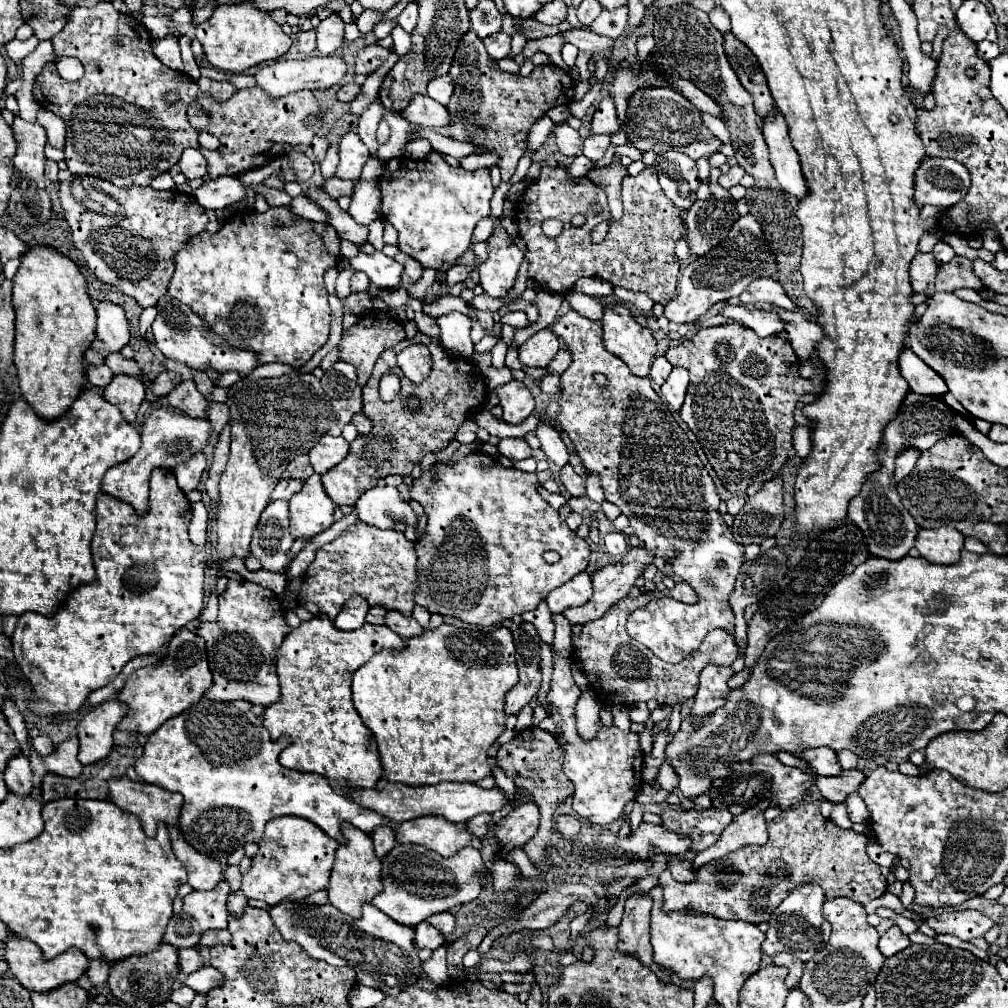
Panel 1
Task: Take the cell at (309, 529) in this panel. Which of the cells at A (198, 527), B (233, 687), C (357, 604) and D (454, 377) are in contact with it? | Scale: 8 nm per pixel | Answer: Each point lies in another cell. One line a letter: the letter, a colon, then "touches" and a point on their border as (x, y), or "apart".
A: apart
B: apart
C: apart
D: touches (326, 492)

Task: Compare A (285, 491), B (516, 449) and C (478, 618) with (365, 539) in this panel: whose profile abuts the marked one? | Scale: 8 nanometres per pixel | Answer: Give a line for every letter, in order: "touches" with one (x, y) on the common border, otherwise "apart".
A: apart
B: apart
C: touches (416, 573)

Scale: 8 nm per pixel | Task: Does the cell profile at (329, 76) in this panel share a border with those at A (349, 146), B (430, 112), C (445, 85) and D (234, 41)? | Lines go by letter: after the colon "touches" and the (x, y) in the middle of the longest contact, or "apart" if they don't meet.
A: apart
B: apart
C: apart
D: touches (270, 61)

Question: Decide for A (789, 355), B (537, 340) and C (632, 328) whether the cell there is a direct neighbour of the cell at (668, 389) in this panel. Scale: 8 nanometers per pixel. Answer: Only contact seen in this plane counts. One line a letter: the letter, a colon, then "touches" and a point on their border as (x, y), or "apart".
A: touches (688, 381)
B: apart
C: apart

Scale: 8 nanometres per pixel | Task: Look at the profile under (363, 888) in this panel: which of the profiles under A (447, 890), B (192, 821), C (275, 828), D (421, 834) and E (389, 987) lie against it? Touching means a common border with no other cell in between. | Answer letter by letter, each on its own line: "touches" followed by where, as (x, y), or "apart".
A: touches (381, 881)
B: touches (354, 826)
C: touches (332, 866)
D: apart
E: touches (349, 914)

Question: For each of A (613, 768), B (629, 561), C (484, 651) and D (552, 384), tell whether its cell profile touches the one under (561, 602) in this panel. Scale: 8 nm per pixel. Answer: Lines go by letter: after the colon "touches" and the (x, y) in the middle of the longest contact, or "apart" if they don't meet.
A: touches (548, 607)
B: touches (586, 601)
C: apart
D: apart

